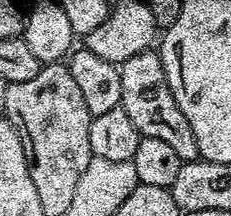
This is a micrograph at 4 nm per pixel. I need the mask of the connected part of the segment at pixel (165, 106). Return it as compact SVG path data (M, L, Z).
M149 50L142 54L134 54L127 62L119 65L122 78L122 98L120 107L130 114L134 126L138 126L141 136L158 138L166 142L178 153L182 162L197 159L200 151L198 142L194 139L194 130L190 130L190 122L186 122L186 114L178 110L174 102L174 94L166 82L166 70L160 61L159 51Z

